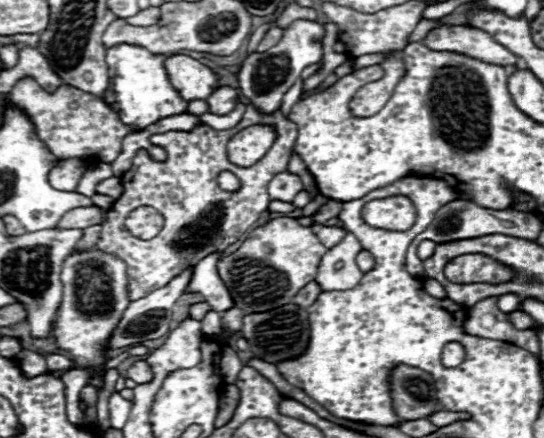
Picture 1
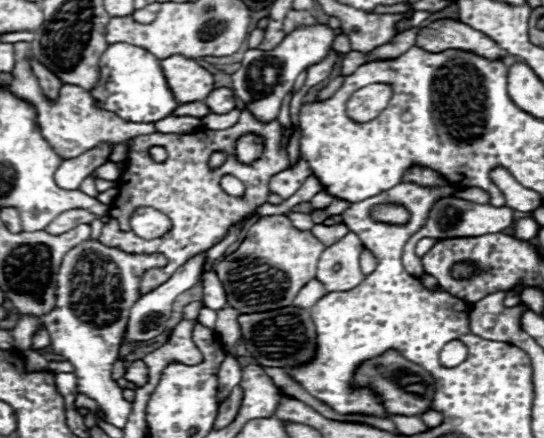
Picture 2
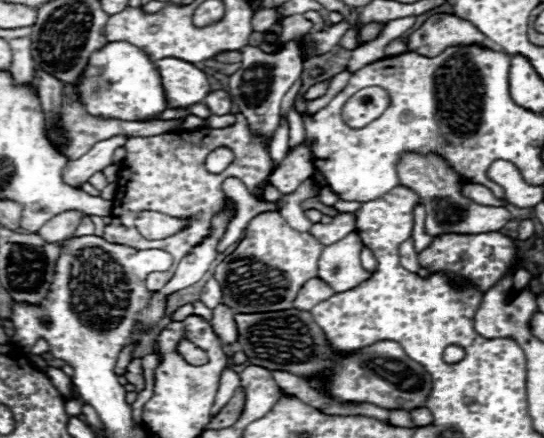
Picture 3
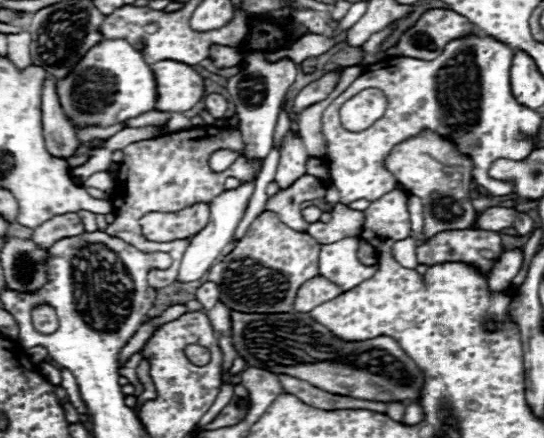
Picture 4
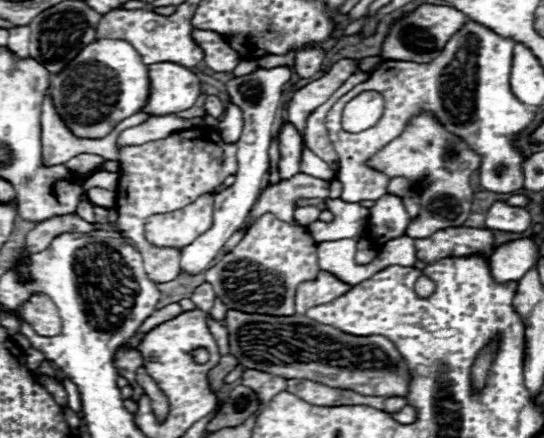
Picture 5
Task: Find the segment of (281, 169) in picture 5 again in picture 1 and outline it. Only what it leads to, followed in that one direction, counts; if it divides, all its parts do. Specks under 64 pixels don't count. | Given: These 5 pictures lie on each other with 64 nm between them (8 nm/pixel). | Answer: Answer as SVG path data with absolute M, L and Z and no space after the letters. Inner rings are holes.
M280 172L270 180L268 184L268 196L270 200L282 200L282 202L292 202L294 196L302 190L302 182L296 174L290 172Z

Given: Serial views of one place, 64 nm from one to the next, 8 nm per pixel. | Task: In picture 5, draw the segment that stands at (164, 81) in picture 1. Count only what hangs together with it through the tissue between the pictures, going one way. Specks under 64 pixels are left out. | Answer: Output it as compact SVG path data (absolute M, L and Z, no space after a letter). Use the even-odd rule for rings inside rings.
M102 38L86 46L60 74L50 78L50 96L58 114L78 138L102 138L148 102L148 66L126 40Z

